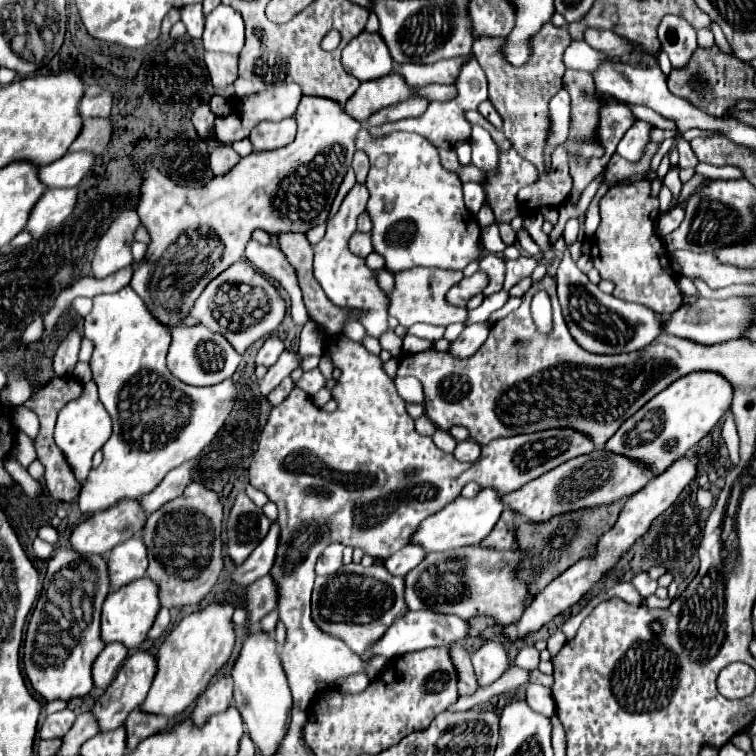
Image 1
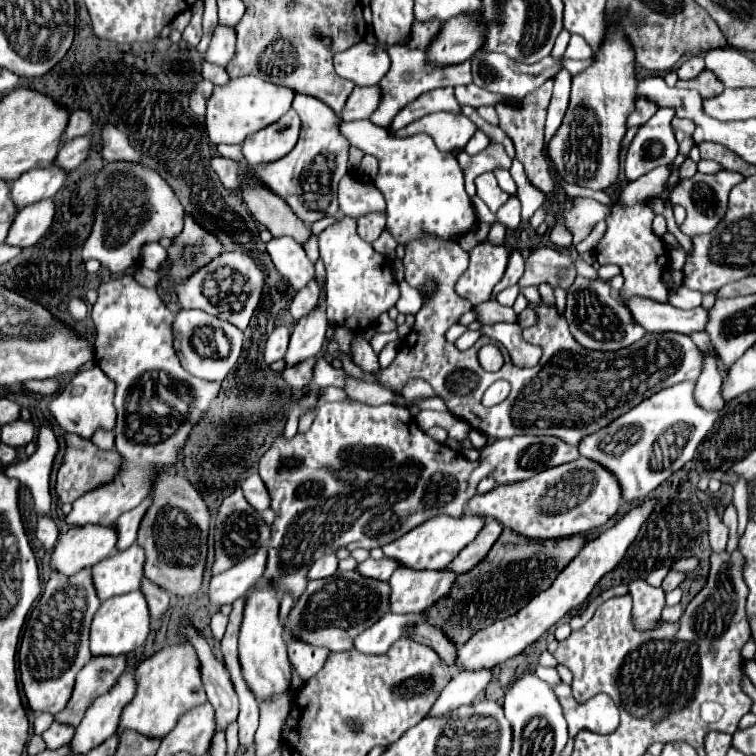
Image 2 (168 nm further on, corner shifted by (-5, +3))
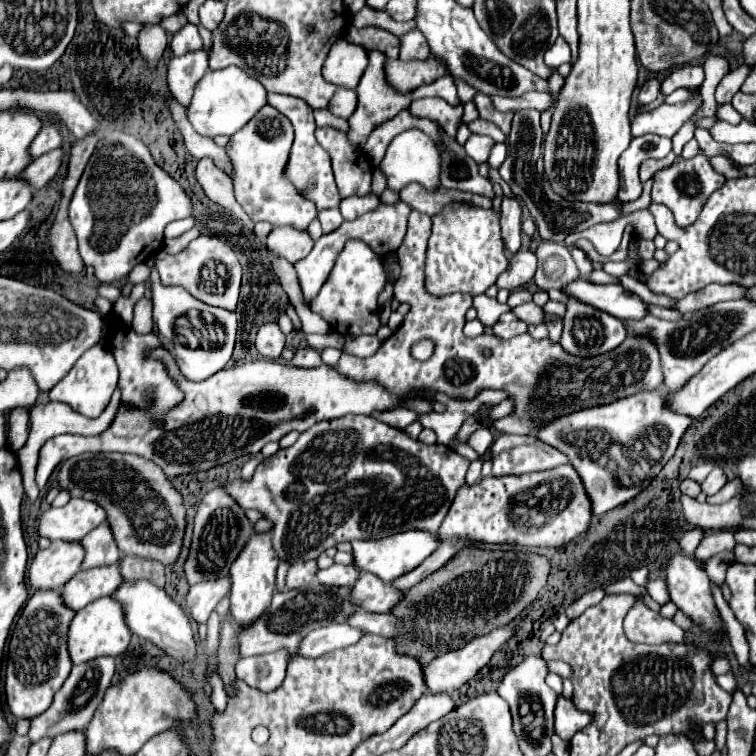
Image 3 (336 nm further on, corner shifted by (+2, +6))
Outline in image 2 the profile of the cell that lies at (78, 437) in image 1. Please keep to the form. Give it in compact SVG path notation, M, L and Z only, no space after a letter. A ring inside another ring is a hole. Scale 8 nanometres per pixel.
M93 365L87 371L77 373L59 393L53 395L49 401L47 409L53 413L57 423L67 431L67 433L77 433L85 439L91 439L95 429L113 429L115 427L115 405L113 405L113 395L115 393L115 383L99 371L97 365Z

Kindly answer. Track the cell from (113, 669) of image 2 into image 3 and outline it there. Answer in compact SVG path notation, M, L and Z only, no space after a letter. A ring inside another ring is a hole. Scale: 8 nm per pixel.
M102 656L102 658L94 658L92 662L84 662L84 664L72 666L72 672L70 672L68 680L56 692L56 698L54 698L52 706L44 714L32 718L32 726L30 726L28 738L32 742L38 742L44 736L56 738L58 734L64 734L64 732L70 732L70 730L78 730L78 728L86 728L90 724L98 704L102 702L106 688L112 682L114 670L116 670L116 662L114 662L112 656Z

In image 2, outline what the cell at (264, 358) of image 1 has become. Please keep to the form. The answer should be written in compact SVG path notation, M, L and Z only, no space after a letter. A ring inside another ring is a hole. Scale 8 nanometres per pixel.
M283 325L275 327L275 331L269 335L267 345L265 345L265 363L267 365L285 357L285 351L287 351L287 345L289 345L289 335L291 335L289 329L283 327Z

